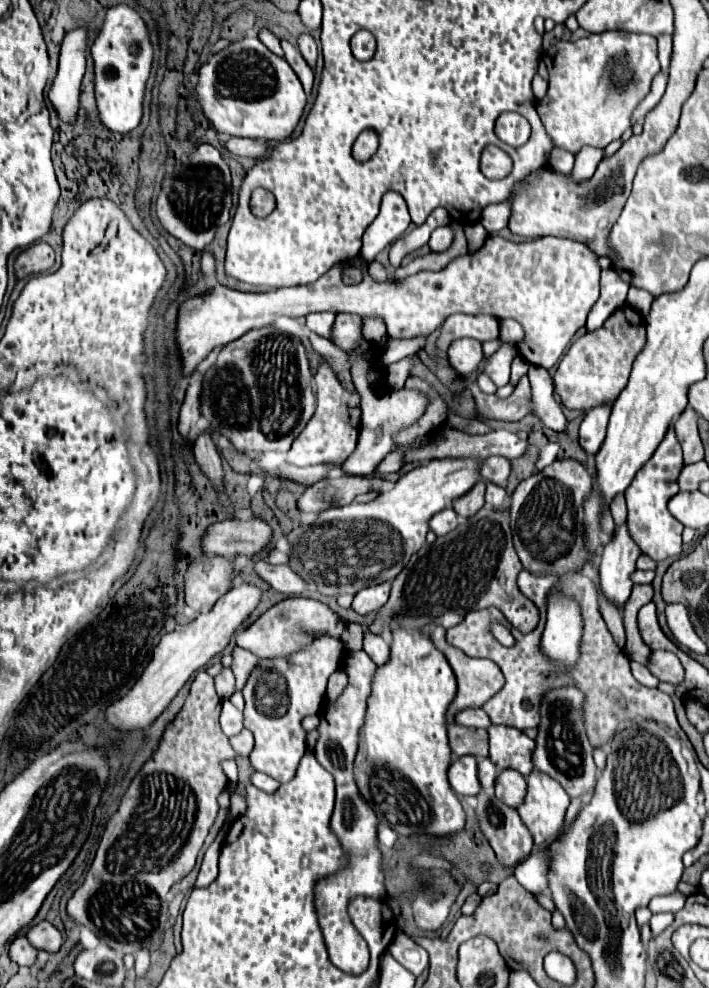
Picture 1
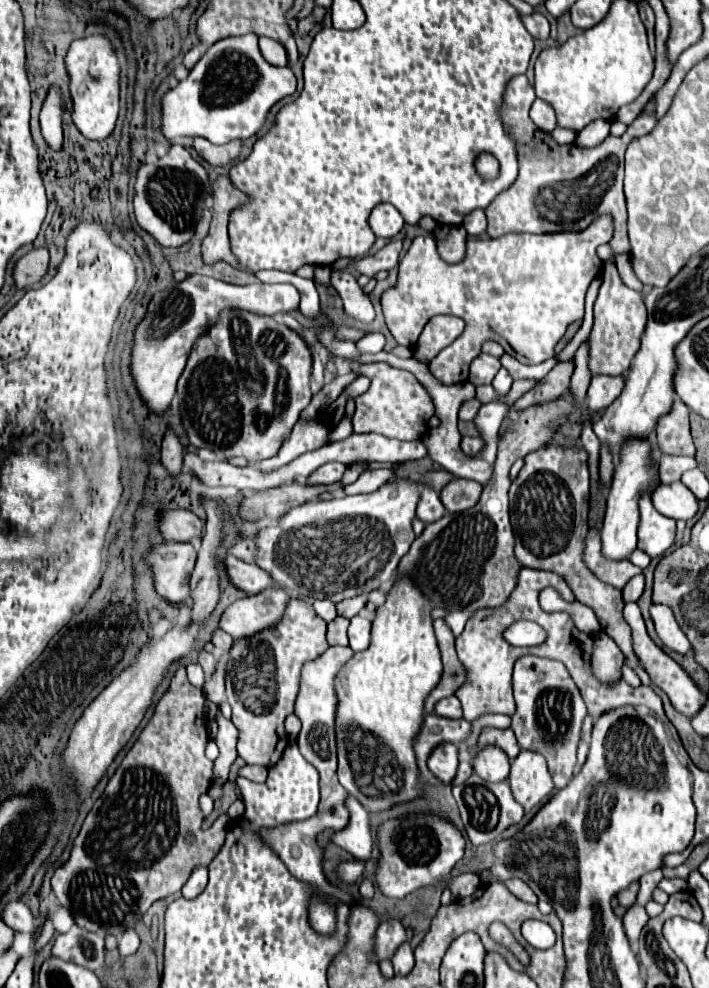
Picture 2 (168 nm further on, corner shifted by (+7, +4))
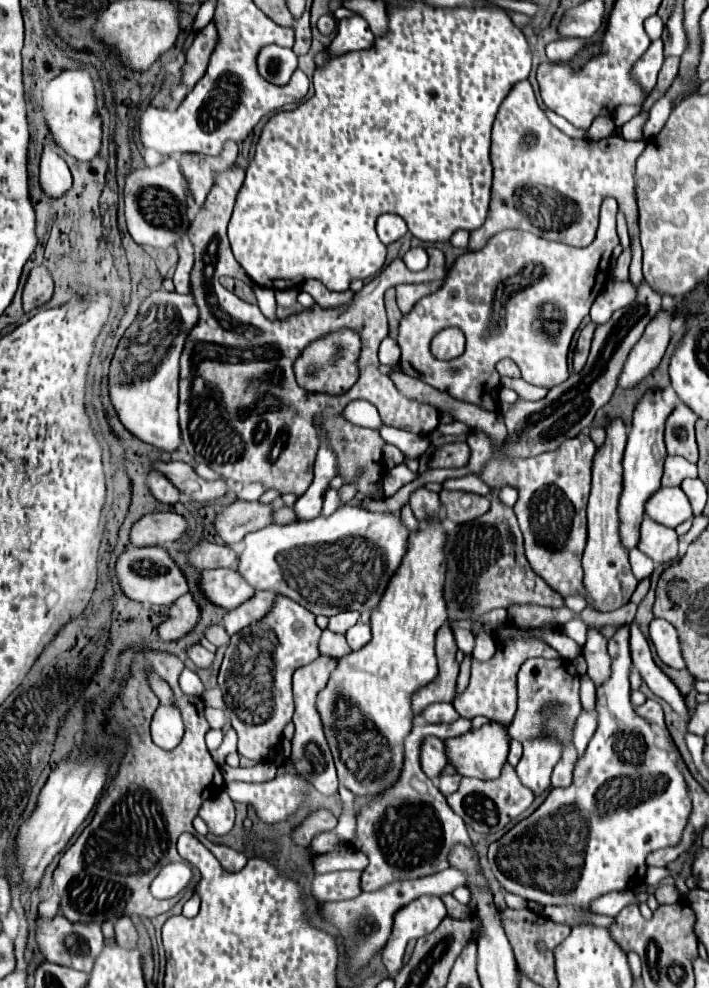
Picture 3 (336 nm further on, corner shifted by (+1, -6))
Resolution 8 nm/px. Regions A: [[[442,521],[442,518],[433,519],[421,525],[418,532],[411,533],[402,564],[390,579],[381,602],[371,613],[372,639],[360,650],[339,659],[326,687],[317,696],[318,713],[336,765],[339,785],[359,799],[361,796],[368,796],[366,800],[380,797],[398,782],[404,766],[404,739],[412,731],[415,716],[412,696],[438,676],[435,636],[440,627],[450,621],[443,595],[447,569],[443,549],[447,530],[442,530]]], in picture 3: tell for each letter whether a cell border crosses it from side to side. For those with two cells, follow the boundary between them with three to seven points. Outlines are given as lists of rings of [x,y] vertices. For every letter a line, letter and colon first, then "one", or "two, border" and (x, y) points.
A: one

